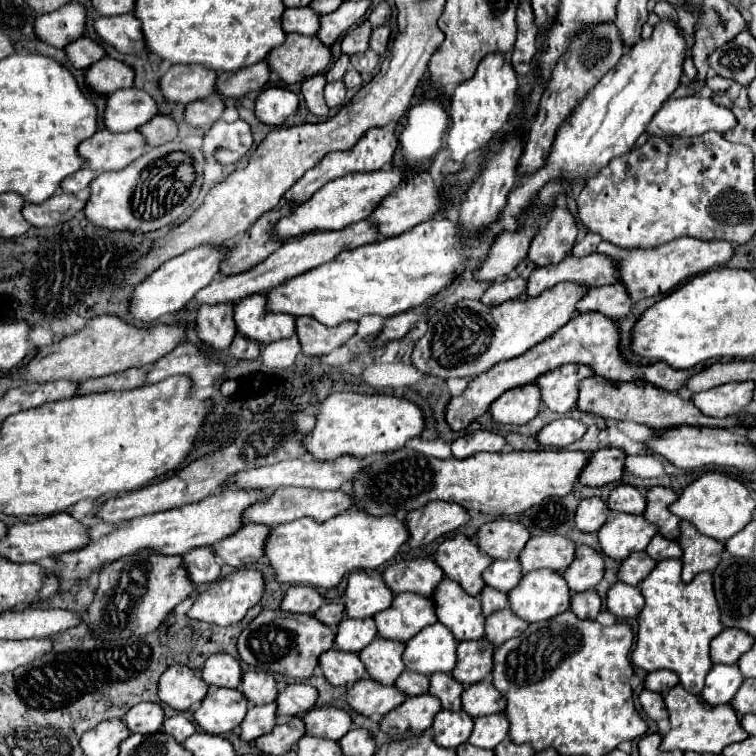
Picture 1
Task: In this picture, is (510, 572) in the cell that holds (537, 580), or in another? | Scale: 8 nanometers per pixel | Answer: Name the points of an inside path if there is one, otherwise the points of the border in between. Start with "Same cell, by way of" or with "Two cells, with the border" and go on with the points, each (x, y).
Two cells, with the border (508, 594), (509, 591), (512, 591), (519, 584), (519, 581), (521, 581), (524, 574)

